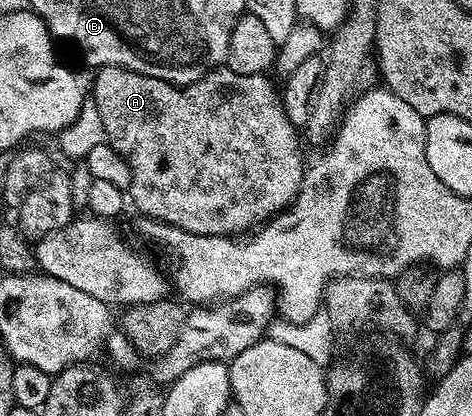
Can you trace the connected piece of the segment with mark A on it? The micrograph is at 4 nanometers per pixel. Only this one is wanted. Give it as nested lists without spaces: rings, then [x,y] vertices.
[[[222,65],[208,71],[205,76],[194,83],[186,83],[184,86],[168,83],[159,77],[147,77],[143,73],[135,73],[126,67],[99,67],[91,79],[91,103],[94,103],[95,113],[103,121],[105,130],[104,142],[109,143],[127,161],[131,169],[131,185],[127,195],[133,203],[142,211],[145,219],[155,219],[159,223],[169,223],[191,233],[200,235],[232,235],[240,236],[242,233],[252,232],[261,226],[266,219],[272,218],[278,211],[283,211],[292,203],[301,187],[303,178],[303,166],[301,167],[301,155],[298,151],[298,128],[287,121],[285,106],[281,103],[278,88],[273,88],[268,74],[240,75],[232,71],[229,66]]]

